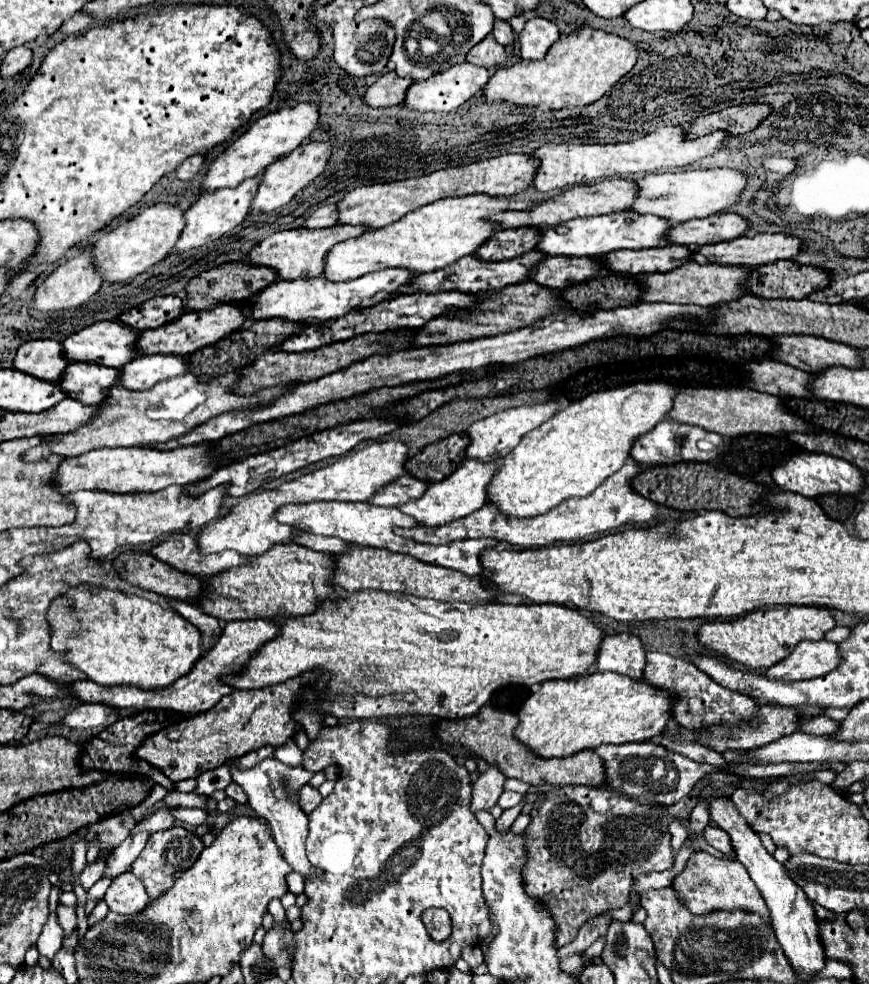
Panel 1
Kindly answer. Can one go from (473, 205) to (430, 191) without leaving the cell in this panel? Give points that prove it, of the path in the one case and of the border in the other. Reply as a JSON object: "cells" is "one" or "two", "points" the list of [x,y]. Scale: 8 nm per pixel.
{"cells":"two","points":[[401,218],[408,215],[412,210],[433,204],[442,198],[474,194],[487,194],[488,196],[508,198]]}

